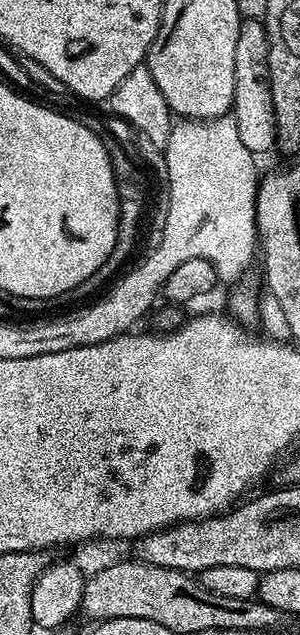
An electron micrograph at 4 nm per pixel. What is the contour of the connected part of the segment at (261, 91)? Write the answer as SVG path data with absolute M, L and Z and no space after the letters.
M244 19L237 30L237 47L233 54L233 102L230 115L237 122L237 134L245 145L245 150L252 154L267 152L276 147L277 118L273 110L273 90L269 82L269 34L262 19Z

